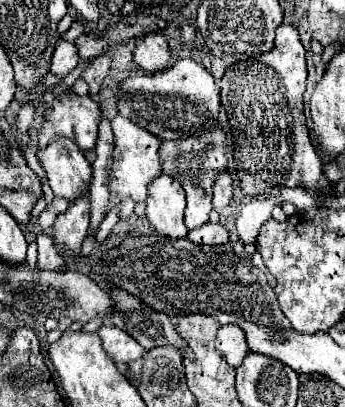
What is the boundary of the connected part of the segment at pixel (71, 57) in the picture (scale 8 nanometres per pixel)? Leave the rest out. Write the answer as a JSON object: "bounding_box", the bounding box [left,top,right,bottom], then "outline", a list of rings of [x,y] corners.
{"bounding_box":[51,42,79,78],"outline":[[[59,42],[51,60],[51,72],[59,78],[67,76],[71,70],[75,70],[75,66],[79,64],[79,54],[73,42]]]}

